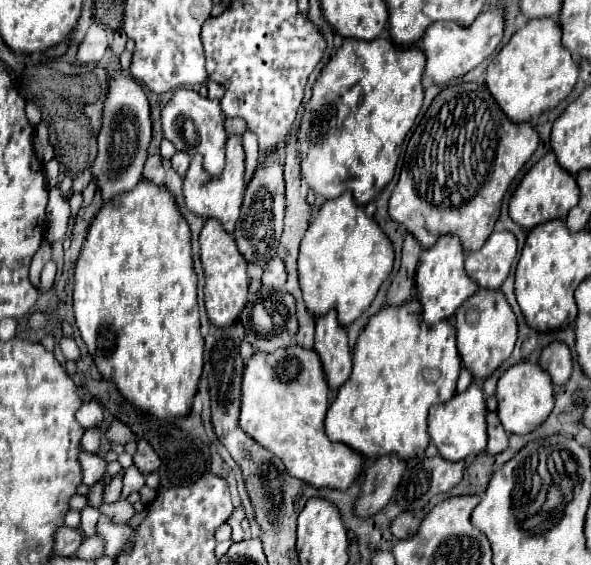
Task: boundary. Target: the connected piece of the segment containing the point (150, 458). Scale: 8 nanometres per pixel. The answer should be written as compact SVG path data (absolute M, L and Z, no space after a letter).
M139 440L137 442L137 450L135 450L135 454L133 454L133 462L135 462L135 466L139 468L139 472L141 474L149 474L149 472L155 472L157 468L159 468L159 456L155 454L155 450L149 446L149 442L147 440Z

